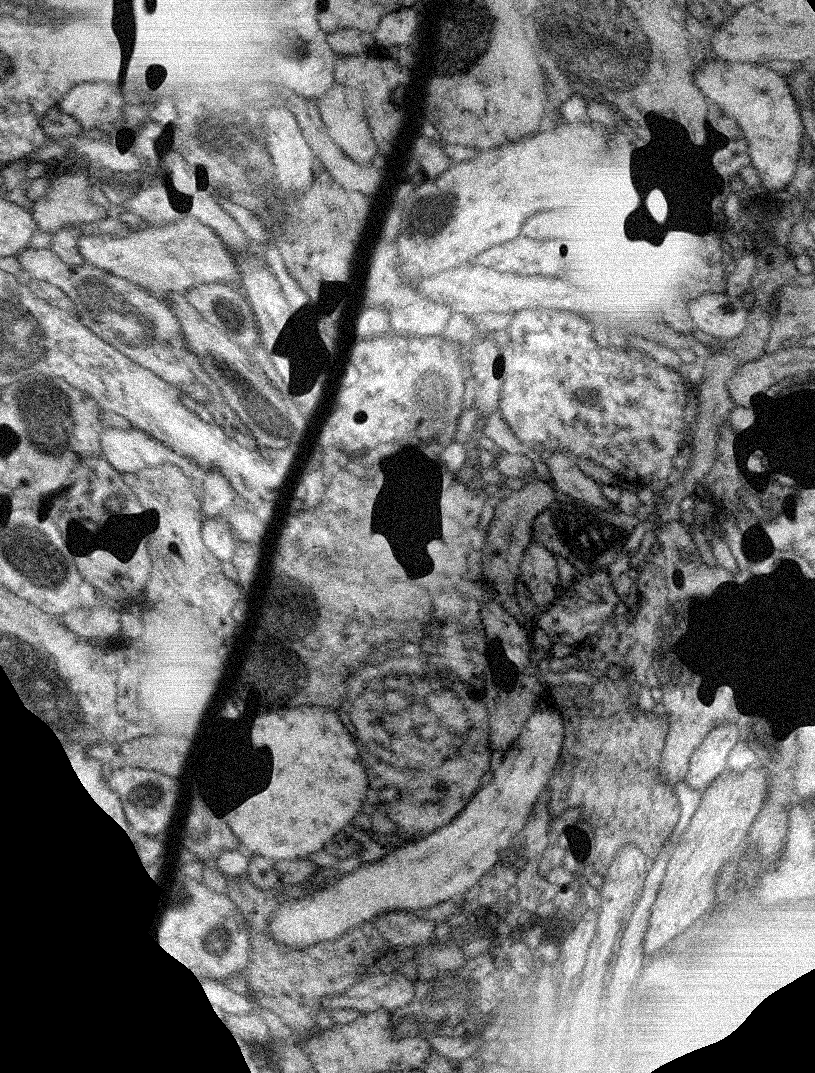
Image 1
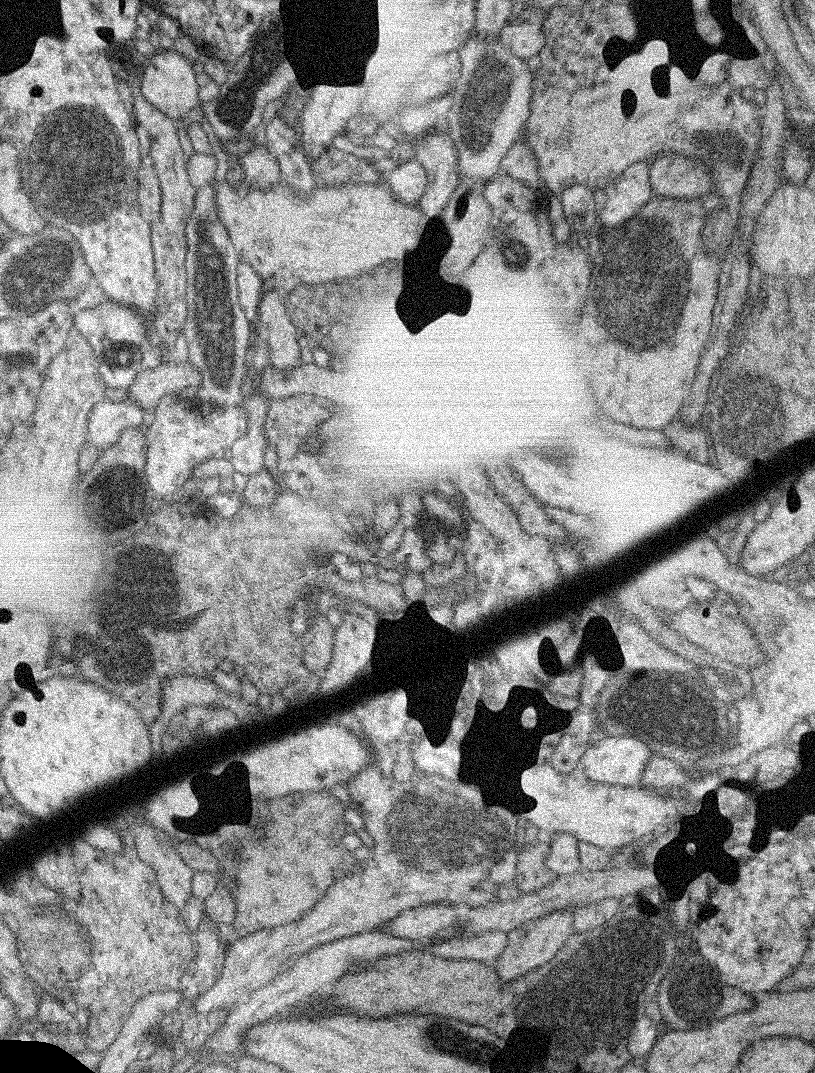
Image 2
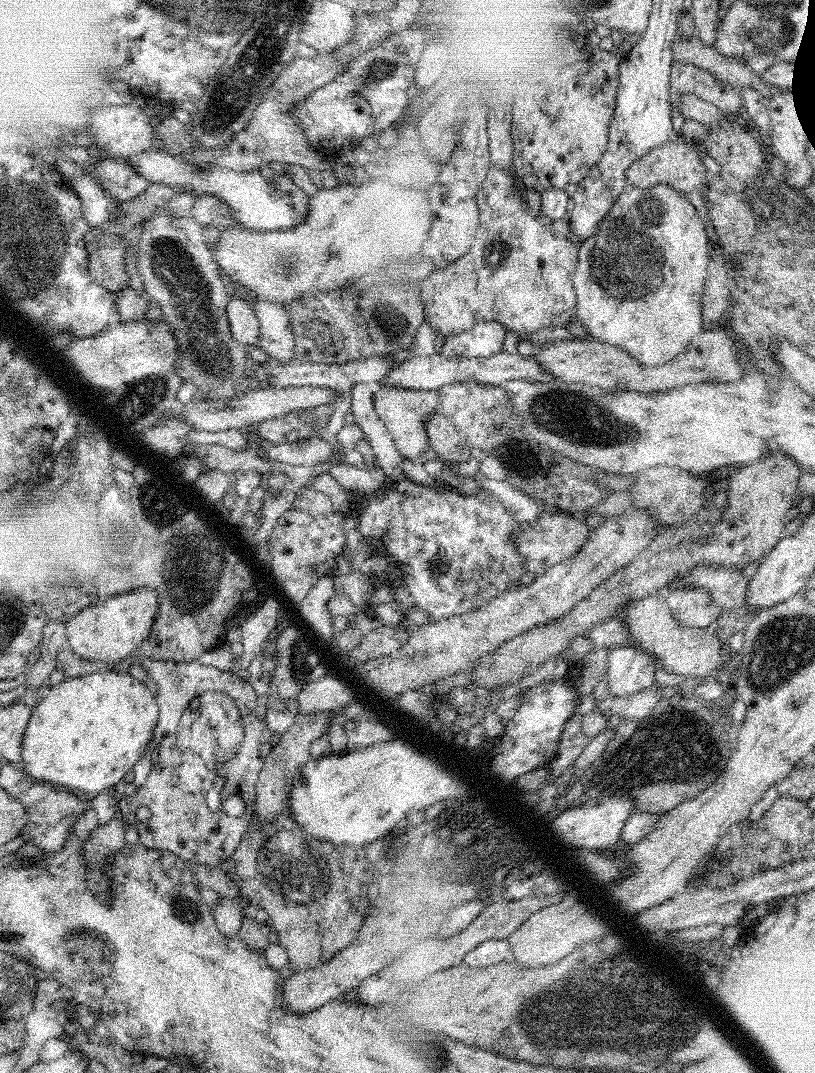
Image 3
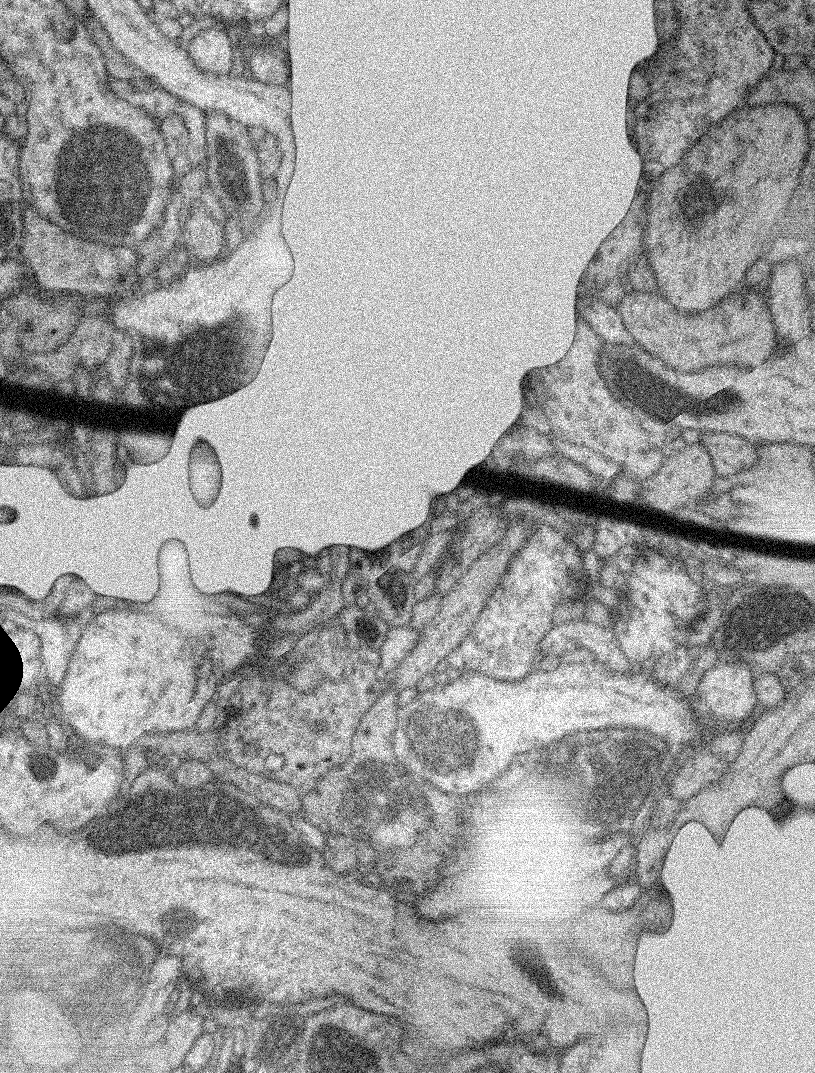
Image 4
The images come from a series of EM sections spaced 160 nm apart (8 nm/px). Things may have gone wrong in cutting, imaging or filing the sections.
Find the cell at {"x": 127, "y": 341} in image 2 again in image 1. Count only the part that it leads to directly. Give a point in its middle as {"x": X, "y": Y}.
{"x": 125, "y": 450}

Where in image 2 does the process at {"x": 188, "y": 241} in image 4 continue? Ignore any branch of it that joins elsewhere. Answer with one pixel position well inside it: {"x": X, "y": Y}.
{"x": 149, "y": 191}

